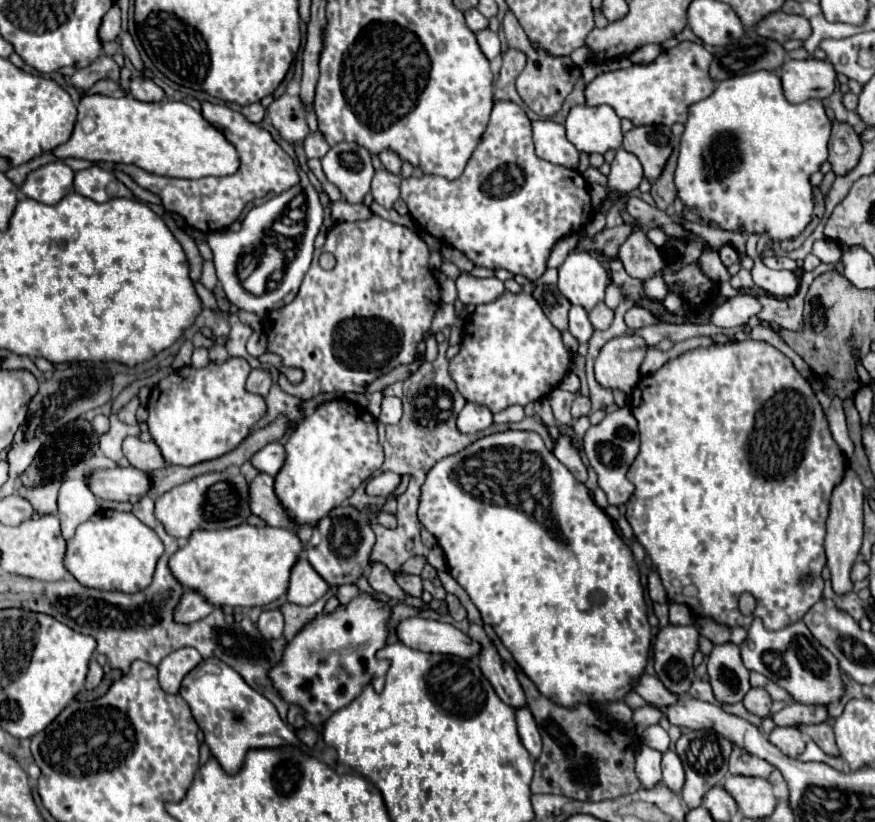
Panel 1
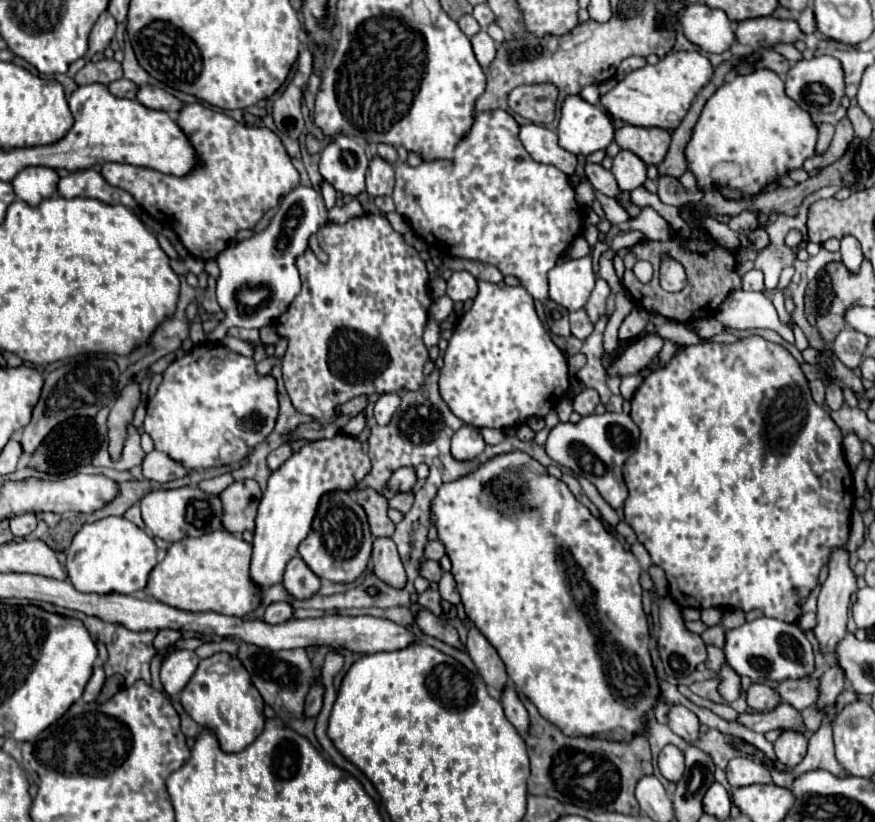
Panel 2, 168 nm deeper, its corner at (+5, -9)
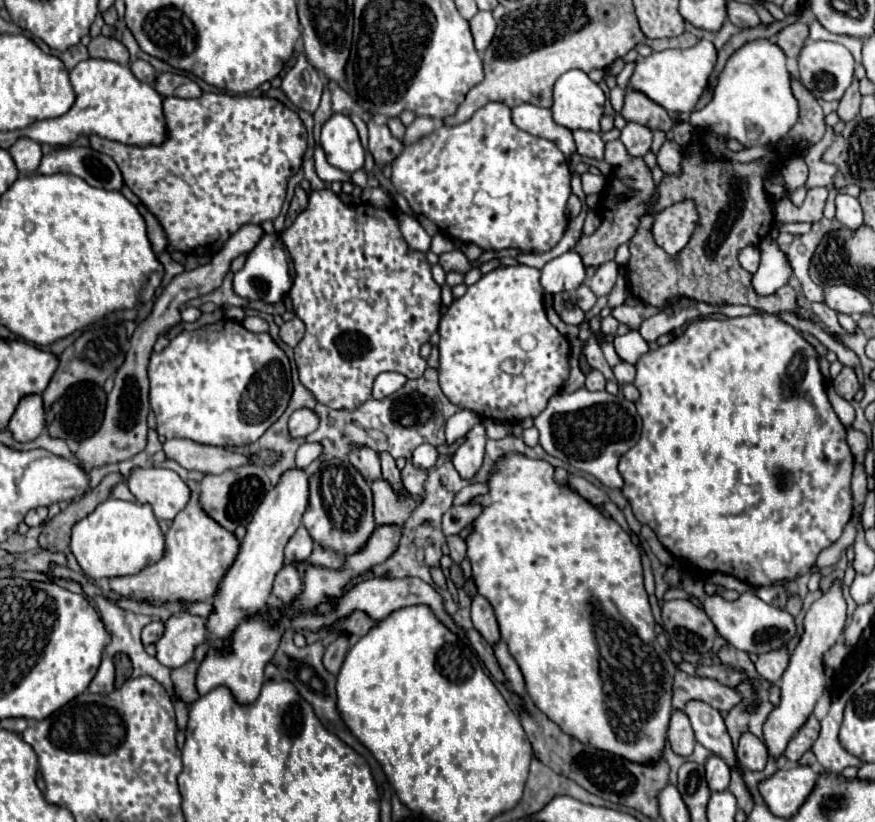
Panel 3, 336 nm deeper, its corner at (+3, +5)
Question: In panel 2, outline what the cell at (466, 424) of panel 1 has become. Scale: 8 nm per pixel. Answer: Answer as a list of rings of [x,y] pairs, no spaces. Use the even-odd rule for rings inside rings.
[[[463,424],[451,438],[451,454],[459,460],[475,458],[477,454],[483,452],[485,440],[481,436],[481,430],[477,426]]]

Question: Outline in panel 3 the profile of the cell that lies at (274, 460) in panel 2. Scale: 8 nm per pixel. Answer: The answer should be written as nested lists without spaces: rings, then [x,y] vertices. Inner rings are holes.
[[[299,408],[289,418],[289,432],[293,438],[307,436],[319,426],[319,416],[311,408]]]

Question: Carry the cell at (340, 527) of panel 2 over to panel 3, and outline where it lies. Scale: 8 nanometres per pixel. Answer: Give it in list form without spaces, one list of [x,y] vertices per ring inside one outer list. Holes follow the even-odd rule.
[[[347,458],[321,462],[321,466],[309,478],[309,504],[303,514],[303,524],[315,542],[339,554],[357,552],[357,548],[365,544],[369,532],[375,528],[371,486]]]

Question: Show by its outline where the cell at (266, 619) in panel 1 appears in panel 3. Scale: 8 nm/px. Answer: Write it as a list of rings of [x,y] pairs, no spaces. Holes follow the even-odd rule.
[[[285,564],[275,576],[273,596],[283,602],[289,602],[293,600],[293,596],[297,596],[297,592],[301,592],[301,576],[293,564]]]

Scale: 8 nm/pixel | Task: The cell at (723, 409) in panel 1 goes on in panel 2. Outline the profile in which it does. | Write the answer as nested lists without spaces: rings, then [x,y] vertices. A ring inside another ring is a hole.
[[[751,336],[751,338],[743,338],[741,342],[735,342],[735,344],[717,344],[717,342],[709,342],[709,344],[695,344],[695,346],[687,346],[683,350],[683,354],[679,356],[673,356],[671,362],[663,368],[663,370],[653,370],[645,380],[643,384],[637,388],[633,400],[631,400],[631,420],[639,426],[641,430],[641,436],[639,436],[639,446],[637,446],[637,452],[623,464],[623,478],[625,478],[625,484],[629,488],[629,498],[625,502],[625,522],[635,530],[637,534],[637,540],[645,546],[645,550],[649,552],[651,556],[651,562],[659,568],[663,568],[665,576],[667,576],[667,582],[669,582],[669,596],[681,606],[681,608],[697,608],[697,610],[707,610],[707,608],[723,608],[723,610],[743,610],[743,612],[751,612],[751,610],[761,610],[767,618],[779,618],[783,622],[797,622],[797,618],[801,616],[801,600],[803,598],[809,598],[811,590],[817,586],[817,576],[819,576],[819,570],[827,564],[827,558],[829,558],[829,552],[831,548],[835,546],[845,546],[847,544],[847,538],[849,538],[849,516],[851,516],[851,508],[853,508],[853,500],[855,500],[855,492],[853,492],[853,478],[851,478],[851,472],[849,472],[849,466],[845,462],[845,456],[843,456],[843,448],[841,448],[841,440],[843,440],[843,434],[839,432],[839,428],[835,426],[835,422],[831,420],[831,416],[815,404],[815,400],[811,398],[811,392],[809,392],[809,386],[807,386],[807,380],[799,368],[799,362],[781,346],[773,344],[773,342],[767,342],[759,336]]]

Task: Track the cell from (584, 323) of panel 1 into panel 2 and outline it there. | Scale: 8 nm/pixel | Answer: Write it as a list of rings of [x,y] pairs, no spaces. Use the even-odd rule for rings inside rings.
[[[577,310],[577,312],[571,312],[571,334],[579,340],[585,340],[589,334],[593,332],[593,324],[591,320],[587,318],[585,310]]]

